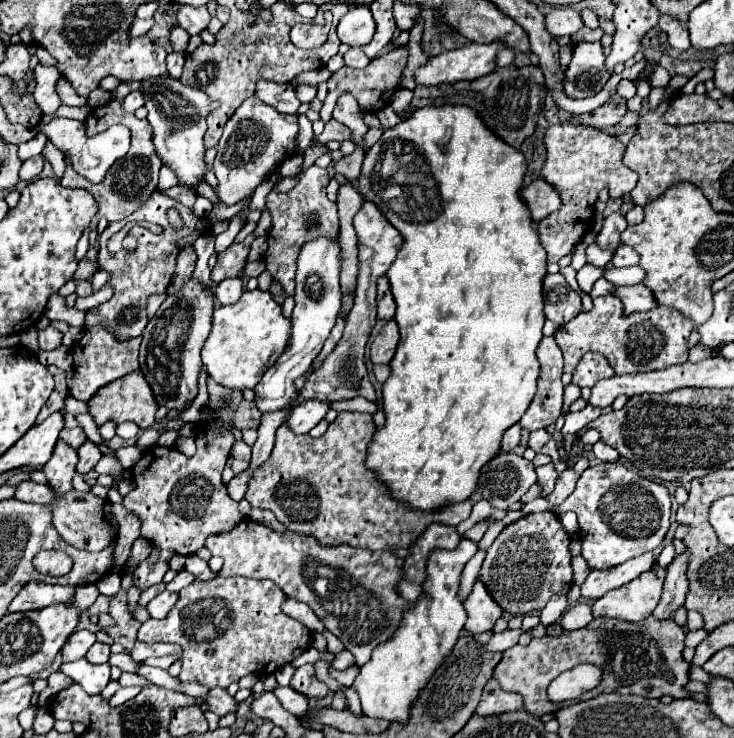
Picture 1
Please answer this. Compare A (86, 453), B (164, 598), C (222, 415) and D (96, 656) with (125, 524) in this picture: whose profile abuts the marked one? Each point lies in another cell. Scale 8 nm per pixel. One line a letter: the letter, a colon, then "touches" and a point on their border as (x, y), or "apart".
A: apart
B: apart
C: touches (135, 514)
D: apart

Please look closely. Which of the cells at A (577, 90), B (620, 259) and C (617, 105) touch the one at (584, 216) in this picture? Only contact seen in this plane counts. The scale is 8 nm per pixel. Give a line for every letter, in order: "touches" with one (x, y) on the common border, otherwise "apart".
A: apart
B: apart
C: touches (585, 126)

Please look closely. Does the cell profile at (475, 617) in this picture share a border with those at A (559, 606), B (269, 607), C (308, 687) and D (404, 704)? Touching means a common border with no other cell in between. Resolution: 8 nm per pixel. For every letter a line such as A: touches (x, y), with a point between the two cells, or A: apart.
A: apart
B: apart
C: apart
D: touches (466, 614)

